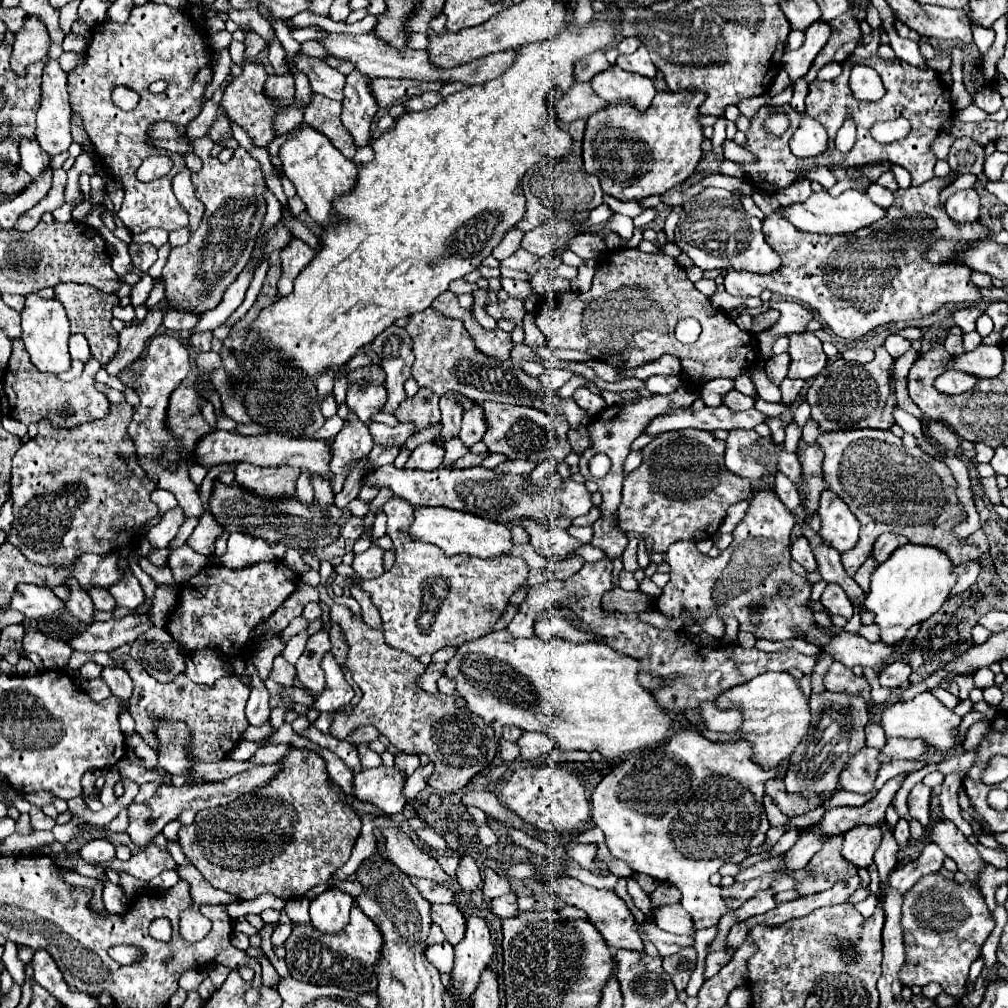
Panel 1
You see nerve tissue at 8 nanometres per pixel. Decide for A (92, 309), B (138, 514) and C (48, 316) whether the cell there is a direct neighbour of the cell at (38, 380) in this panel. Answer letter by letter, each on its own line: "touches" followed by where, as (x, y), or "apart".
A: touches (97, 360)
B: touches (77, 424)
C: touches (34, 364)

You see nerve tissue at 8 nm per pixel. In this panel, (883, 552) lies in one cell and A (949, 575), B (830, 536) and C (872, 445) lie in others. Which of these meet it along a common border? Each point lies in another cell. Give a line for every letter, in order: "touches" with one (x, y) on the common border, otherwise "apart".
A: touches (893, 552)
B: apart
C: touches (890, 532)

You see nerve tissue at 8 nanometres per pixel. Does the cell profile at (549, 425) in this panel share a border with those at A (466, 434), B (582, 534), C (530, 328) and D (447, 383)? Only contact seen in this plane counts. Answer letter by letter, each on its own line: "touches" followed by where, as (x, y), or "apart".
A: touches (485, 421)
B: apart
C: apart
D: touches (533, 407)

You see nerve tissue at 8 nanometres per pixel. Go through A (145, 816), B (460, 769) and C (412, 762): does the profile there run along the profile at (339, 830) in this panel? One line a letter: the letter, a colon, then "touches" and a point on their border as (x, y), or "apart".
A: touches (246, 793)
B: apart
C: apart

